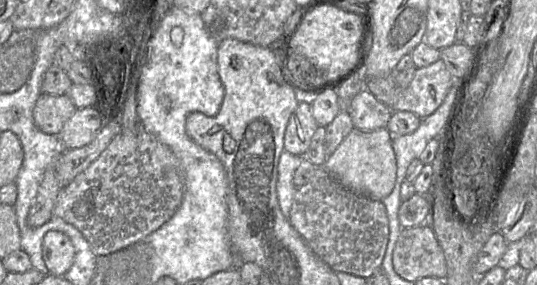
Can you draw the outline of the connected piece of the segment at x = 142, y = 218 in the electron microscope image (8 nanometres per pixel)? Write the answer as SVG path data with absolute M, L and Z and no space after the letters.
M140 123L140 127L135 130L121 130L111 141L109 146L101 155L89 165L87 169L79 173L73 181L60 191L55 206L53 216L59 217L64 221L74 225L89 242L92 250L97 256L110 255L116 251L125 249L145 239L164 223L166 223L179 208L185 192L186 174L180 160L175 156L171 149L161 143L155 136L148 133Z

